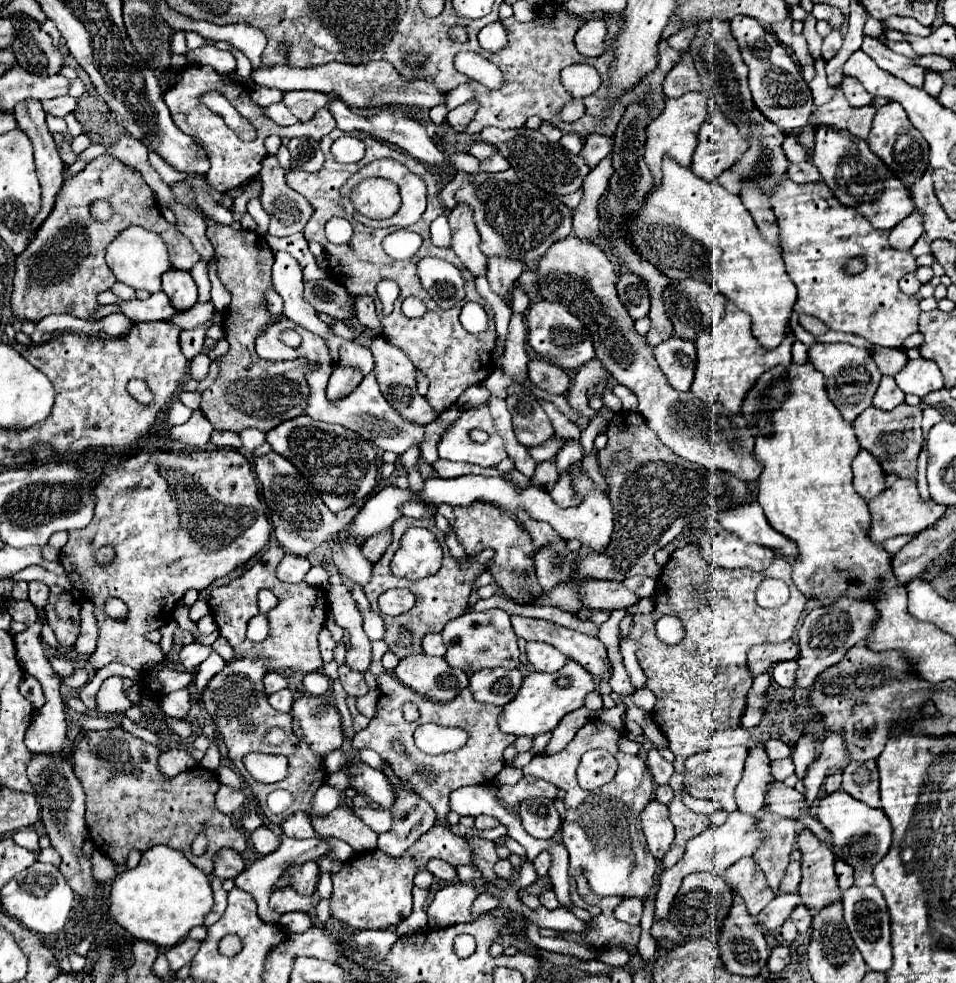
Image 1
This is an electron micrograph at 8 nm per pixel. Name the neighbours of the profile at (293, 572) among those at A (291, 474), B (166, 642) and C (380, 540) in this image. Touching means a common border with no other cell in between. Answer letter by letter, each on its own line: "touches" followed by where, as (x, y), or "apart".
A: touches (296, 554)
B: apart
C: apart

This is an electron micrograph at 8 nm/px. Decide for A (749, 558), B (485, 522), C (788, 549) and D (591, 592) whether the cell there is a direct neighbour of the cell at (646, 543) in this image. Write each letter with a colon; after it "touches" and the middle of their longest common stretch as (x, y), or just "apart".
A: touches (708, 519)
B: touches (536, 597)
C: touches (734, 508)
D: touches (593, 579)

